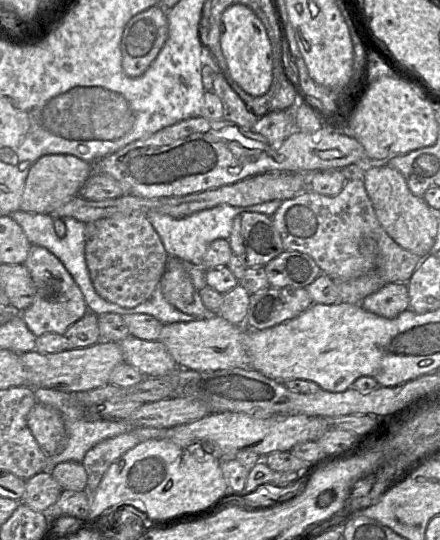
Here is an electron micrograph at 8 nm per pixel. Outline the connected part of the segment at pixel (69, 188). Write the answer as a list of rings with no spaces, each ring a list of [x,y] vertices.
[[[50,154],[40,157],[30,168],[23,190],[20,210],[30,213],[53,214],[60,206],[77,196],[93,173],[91,163],[67,154]]]

